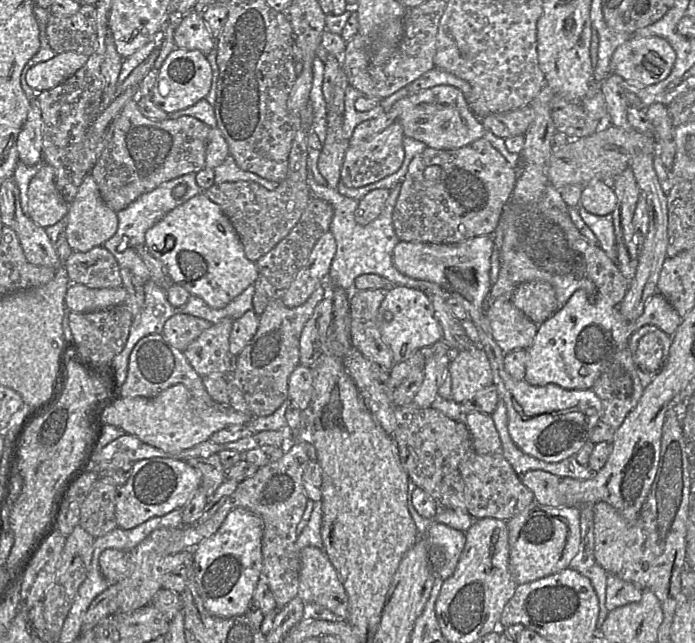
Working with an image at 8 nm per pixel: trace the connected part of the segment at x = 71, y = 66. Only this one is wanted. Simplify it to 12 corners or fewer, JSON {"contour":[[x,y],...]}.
{"contour":[[64,52],[31,67],[35,92],[50,90],[82,68],[89,56]]}

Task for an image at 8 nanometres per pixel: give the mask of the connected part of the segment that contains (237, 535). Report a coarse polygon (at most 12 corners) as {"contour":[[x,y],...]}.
{"contour":[[231,510],[193,549],[206,611],[245,615],[262,575],[262,518]]}

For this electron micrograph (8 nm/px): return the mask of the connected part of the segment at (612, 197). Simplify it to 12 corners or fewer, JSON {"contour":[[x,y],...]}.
{"contour":[[596,180],[582,190],[579,206],[598,216],[611,214],[613,182]]}

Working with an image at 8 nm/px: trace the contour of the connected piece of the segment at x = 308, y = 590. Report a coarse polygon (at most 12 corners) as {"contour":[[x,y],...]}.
{"contour":[[323,549],[300,553],[299,597],[341,620],[348,598]]}

